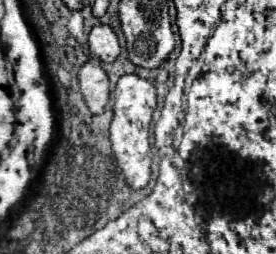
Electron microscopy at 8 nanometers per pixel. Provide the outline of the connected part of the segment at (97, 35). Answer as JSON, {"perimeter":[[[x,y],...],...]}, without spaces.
{"perimeter":[[[97,24],[97,26],[93,26],[89,36],[91,36],[91,52],[95,56],[99,56],[103,62],[115,62],[117,60],[121,46],[119,46],[119,40],[117,40],[115,32],[111,30],[111,26]]]}

